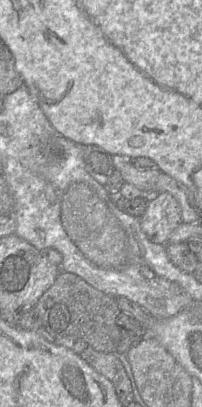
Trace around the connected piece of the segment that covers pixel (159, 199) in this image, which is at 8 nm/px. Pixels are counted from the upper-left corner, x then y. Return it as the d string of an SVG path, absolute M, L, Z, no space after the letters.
M168 192L151 195L140 218L141 229L147 238L153 243L164 245L168 245L171 233L181 223L181 206Z

